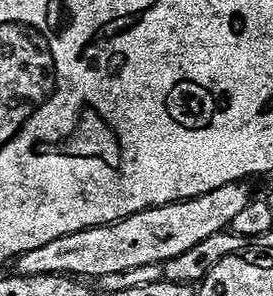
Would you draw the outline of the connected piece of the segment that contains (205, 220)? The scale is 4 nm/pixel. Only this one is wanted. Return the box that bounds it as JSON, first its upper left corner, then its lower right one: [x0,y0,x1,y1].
[17,181,252,279]

